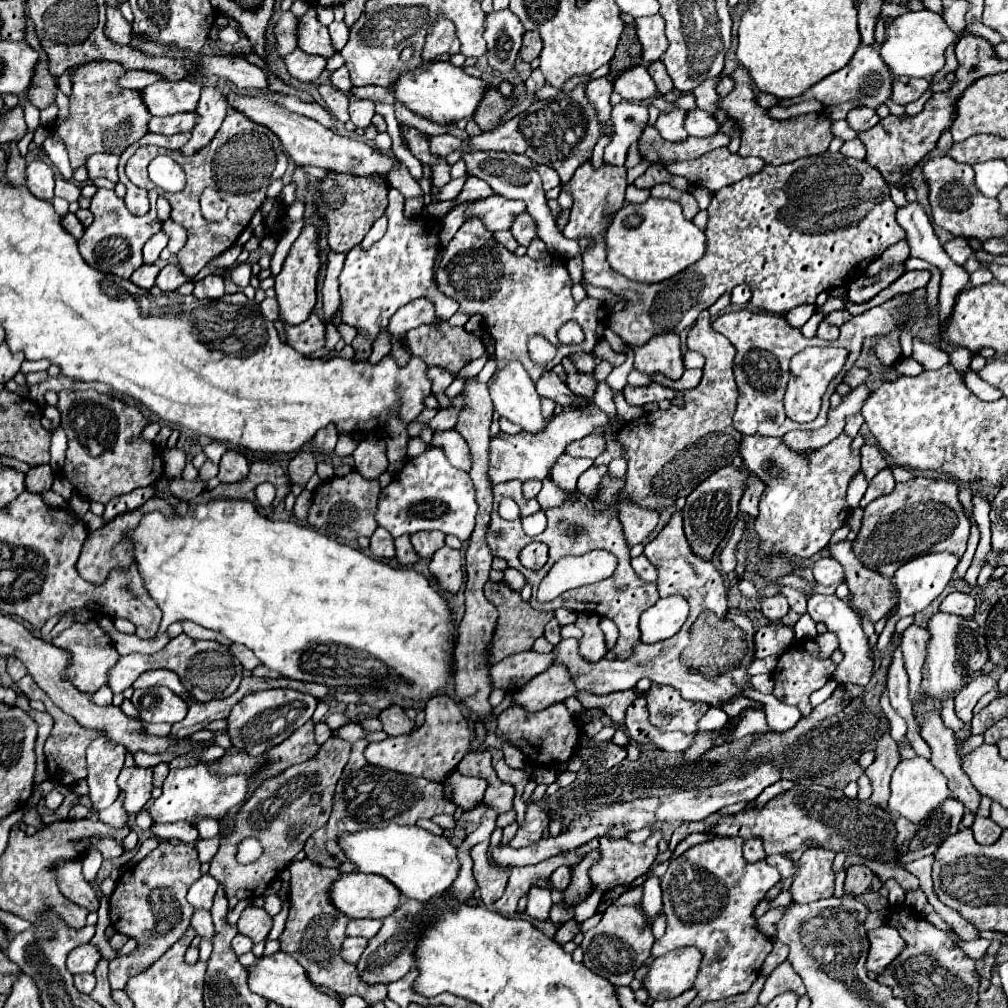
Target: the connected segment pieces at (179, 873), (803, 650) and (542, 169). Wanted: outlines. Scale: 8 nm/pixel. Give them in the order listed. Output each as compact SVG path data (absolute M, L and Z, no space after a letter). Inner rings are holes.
M160 841L138 865L124 871L110 895L110 919L116 931L138 939L138 949L110 963L112 989L124 989L126 981L150 967L168 947L172 947L190 927L194 907L186 901L188 887L200 879L200 861L194 845Z
M812 641L806 643L794 643L792 647L788 647L780 657L778 657L778 665L774 669L774 695L778 701L786 703L786 705L794 705L802 711L802 715L808 715L812 711L812 705L808 701L810 693L824 687L824 683L832 677L836 665L830 659L820 659L818 657L818 645Z
M538 165L536 171L538 171L540 177L542 177L544 191L550 191L550 189L554 189L554 187L560 185L560 177L558 177L558 173L556 173L554 169L550 169L548 165Z

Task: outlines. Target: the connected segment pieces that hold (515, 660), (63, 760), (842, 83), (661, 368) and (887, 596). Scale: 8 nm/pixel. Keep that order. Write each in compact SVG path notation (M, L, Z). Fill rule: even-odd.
M526 651L526 653L508 655L506 659L492 665L490 679L494 687L516 691L522 685L526 685L532 677L546 671L554 663L554 655L556 651L550 651L550 653Z
M26 675L24 679L20 679L16 683L20 687L20 691L24 691L28 695L28 699L38 699L46 705L46 711L54 717L54 727L52 727L52 733L46 741L46 747L44 747L44 753L46 753L46 765L48 765L48 773L50 773L50 779L54 779L56 783L62 783L62 785L74 785L78 783L80 779L86 779L86 749L88 745L98 739L98 735L102 735L100 731L96 729L84 729L80 727L70 715L66 715L60 707L56 707L50 697Z
M878 43L860 45L846 67L842 67L840 71L824 77L820 83L810 87L802 97L792 99L792 101L780 101L778 105L780 107L790 107L790 105L796 105L800 101L818 99L824 107L840 105L840 103L846 103L846 101L854 101L858 107L866 105L870 109L878 109L886 99L890 99L890 95L892 95L892 79L894 79L892 71L886 67L886 63L882 63L882 57L878 55L878 49L880 49Z
M674 331L652 337L650 343L634 347L634 353L634 367L642 373L662 373L670 379L680 379L684 373L680 337Z
M848 539L832 543L828 545L828 549L830 555L844 567L852 609L858 615L866 615L872 623L880 621L894 607L894 603L898 603L898 599L892 597L892 593L898 591L892 579L866 569L854 555L852 543Z

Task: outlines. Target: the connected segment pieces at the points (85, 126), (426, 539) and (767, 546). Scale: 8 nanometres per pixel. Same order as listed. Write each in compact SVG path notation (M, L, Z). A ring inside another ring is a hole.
M86 63L76 69L72 77L72 95L70 95L70 115L58 127L58 135L64 139L72 167L82 167L92 153L116 153L120 155L134 141L142 139L146 123L152 115L142 103L140 91L128 91L118 87L120 75L124 75L124 65L120 63Z
M418 531L410 539L412 539L412 545L414 545L416 553L422 559L430 559L434 555L434 551L444 545L442 531Z
M842 433L834 443L828 443L806 459L774 437L750 435L742 439L740 455L746 469L766 483L766 491L760 497L760 515L754 525L760 537L760 557L768 557L770 553L812 557L844 525L850 513L846 487L850 477L860 469L860 453L852 451L850 443L852 437Z

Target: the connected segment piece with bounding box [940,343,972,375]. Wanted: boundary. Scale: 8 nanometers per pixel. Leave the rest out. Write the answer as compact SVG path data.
M940 343L940 347L950 355L950 363L964 375L968 371L968 365L972 361L972 355L968 349L964 347L954 347L954 345L948 345L948 343Z

